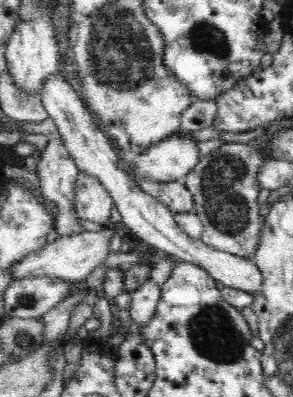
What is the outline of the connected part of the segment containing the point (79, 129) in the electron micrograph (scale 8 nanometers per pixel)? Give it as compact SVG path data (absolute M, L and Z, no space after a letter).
M60 71L46 76L40 86L40 94L44 108L57 126L57 134L64 141L77 167L100 179L113 198L124 226L127 226L140 240L146 242L159 254L175 256L180 260L201 266L209 272L212 278L222 282L224 286L244 290L252 295L260 293L262 273L254 263L254 259L218 250L207 245L201 238L190 238L174 222L175 214L156 197L141 189L129 174L121 155L113 148L110 137L98 126L94 114L83 104L83 98L72 89L66 76Z

